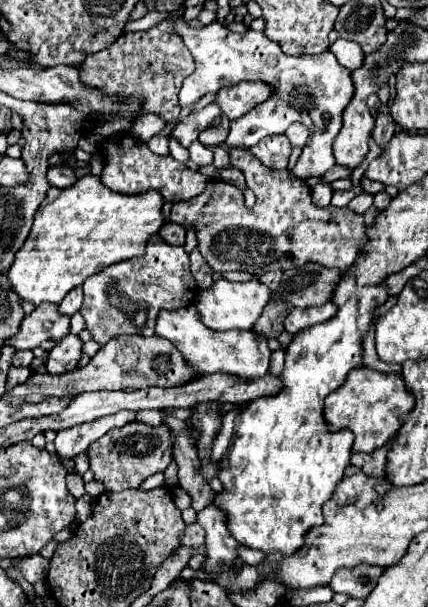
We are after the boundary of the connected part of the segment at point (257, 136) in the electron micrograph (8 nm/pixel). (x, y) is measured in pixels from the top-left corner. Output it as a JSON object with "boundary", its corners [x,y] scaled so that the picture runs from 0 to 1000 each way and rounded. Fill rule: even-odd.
{"boundary":[[[430,31],[407,38],[407,54],[425,61],[435,77],[444,81],[458,117],[430,130],[416,157],[425,183],[418,199],[435,194],[451,173],[484,153],[505,153],[516,145],[542,142],[561,133],[617,133],[645,143],[645,157],[636,163],[593,176],[579,189],[537,203],[537,216],[528,239],[537,242],[589,242],[626,222],[645,222],[668,216],[673,206],[701,199],[720,209],[724,229],[710,239],[710,252],[696,259],[696,269],[678,278],[687,295],[724,295],[752,292],[766,278],[780,275],[776,262],[776,236],[799,209],[799,183],[818,170],[827,157],[827,137],[818,117],[804,114],[776,84],[757,84],[748,91],[706,91],[678,94],[664,91],[654,74],[631,68],[612,51],[579,48],[575,54],[542,54],[519,38],[491,38],[481,44],[444,44]]]}

